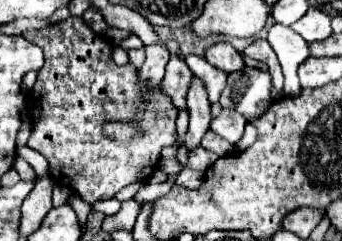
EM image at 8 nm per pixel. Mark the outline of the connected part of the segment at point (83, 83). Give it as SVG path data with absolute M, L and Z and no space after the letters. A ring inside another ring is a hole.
M69 16L65 22L41 28L41 30L27 30L23 38L37 44L45 52L45 64L37 72L37 82L31 90L31 118L33 130L27 146L43 154L49 162L51 180L59 186L73 188L85 202L95 200L109 200L115 194L133 184L145 182L159 166L161 150L165 146L173 146L177 132L175 132L175 118L177 108L159 86L159 96L151 96L153 92L145 92L139 86L139 70L133 64L117 66L113 64L111 44L105 42L99 34L95 34L79 16ZM103 120L135 120L143 126L143 134L129 144L119 144L103 134Z

